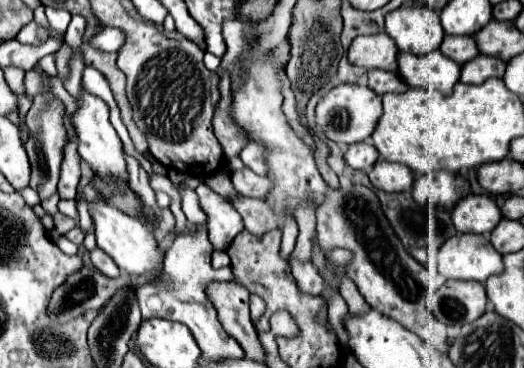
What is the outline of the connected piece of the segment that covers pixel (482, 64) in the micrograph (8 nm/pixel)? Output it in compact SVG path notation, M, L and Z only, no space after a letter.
M478 54L468 64L462 64L460 82L464 82L464 84L482 84L488 78L502 78L504 68L506 68L506 62L502 62L498 58L492 58L492 56Z

